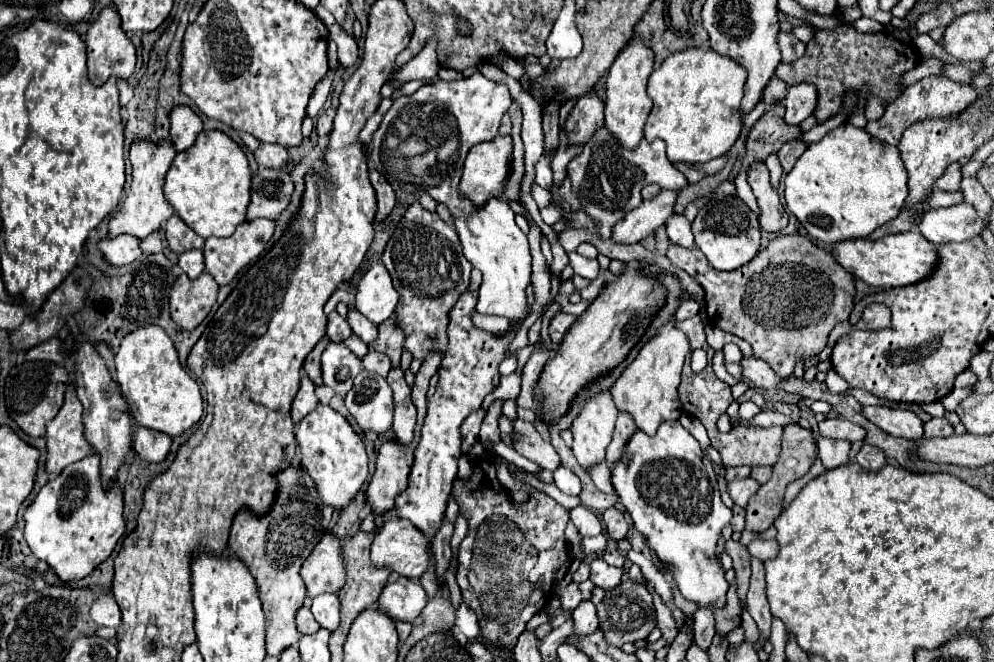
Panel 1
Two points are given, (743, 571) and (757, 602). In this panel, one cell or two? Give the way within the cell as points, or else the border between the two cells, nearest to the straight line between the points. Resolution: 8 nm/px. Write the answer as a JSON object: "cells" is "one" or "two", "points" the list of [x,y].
{"cells":"two","points":[[745,603],[746,596],[750,587],[750,578],[752,573],[750,556]]}

